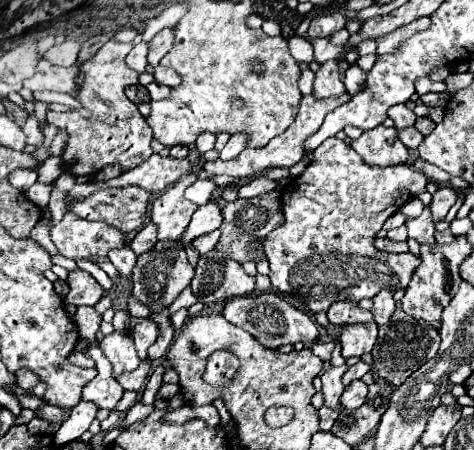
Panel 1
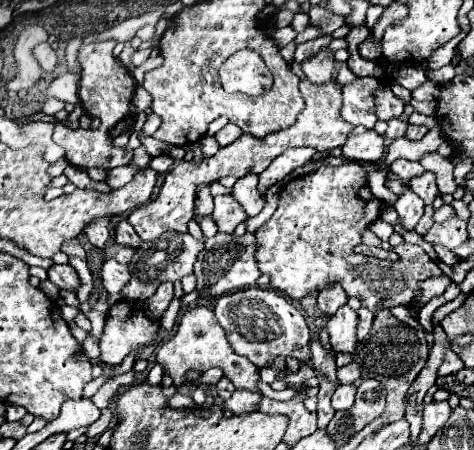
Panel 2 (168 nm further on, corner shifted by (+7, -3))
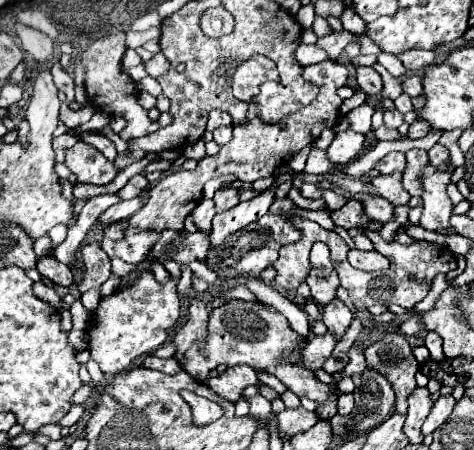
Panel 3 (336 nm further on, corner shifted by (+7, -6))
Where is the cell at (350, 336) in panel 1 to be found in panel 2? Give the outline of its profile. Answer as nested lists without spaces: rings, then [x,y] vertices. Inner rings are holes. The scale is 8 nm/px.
[[[342,305],[326,323],[330,331],[330,345],[338,353],[354,353],[356,349],[356,323],[358,315],[348,305]]]

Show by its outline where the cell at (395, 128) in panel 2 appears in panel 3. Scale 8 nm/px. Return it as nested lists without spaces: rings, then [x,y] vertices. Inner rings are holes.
[[[398,110],[384,112],[384,126],[386,126],[386,128],[396,130],[396,128],[400,128],[400,126],[402,126],[402,122],[404,122],[404,116],[402,116]]]

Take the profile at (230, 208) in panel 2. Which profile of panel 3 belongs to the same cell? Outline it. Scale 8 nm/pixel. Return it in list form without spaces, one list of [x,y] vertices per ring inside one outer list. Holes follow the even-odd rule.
[[[224,188],[224,190],[218,190],[214,194],[214,204],[216,204],[216,212],[224,212],[232,206],[236,206],[240,200],[238,200],[238,188]]]

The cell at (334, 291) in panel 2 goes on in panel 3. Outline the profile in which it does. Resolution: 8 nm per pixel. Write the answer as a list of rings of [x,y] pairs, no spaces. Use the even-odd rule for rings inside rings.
[[[316,242],[310,252],[312,272],[306,278],[306,284],[312,290],[312,300],[318,306],[326,306],[336,296],[336,290],[340,288],[340,278],[334,270],[334,264],[330,260],[330,250],[322,242]]]

